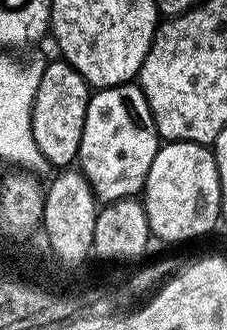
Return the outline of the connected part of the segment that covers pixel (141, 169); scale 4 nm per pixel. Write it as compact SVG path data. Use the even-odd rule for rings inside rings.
M140 84L99 89L90 96L76 164L98 202L137 197L145 188L147 171L151 171L158 148L157 128Z

